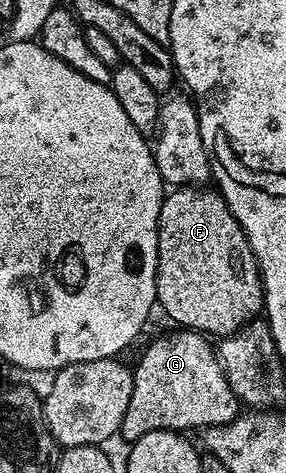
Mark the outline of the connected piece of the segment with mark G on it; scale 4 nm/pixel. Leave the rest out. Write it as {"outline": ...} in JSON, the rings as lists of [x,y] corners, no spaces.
{"outline":[[[182,328],[177,332],[179,334],[171,338],[156,339],[143,352],[138,366],[133,367],[132,400],[128,400],[128,412],[124,412],[120,431],[120,438],[126,444],[157,430],[191,432],[223,426],[240,413],[238,398],[224,376],[224,368],[218,363],[215,343],[196,330]]]}

